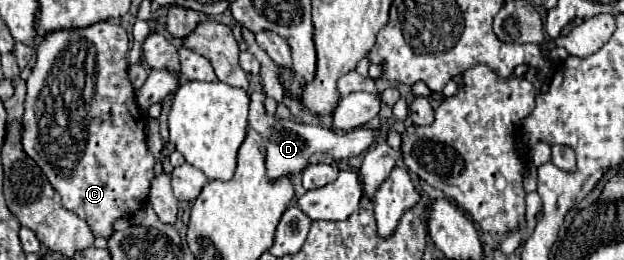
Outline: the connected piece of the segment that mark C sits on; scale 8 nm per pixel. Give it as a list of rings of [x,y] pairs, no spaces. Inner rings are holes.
[[[101,21],[95,23],[87,29],[71,29],[71,31],[59,31],[59,33],[47,33],[47,37],[41,39],[37,47],[37,63],[27,79],[27,97],[25,97],[25,115],[23,115],[23,151],[43,169],[45,177],[53,185],[53,189],[61,195],[61,203],[67,211],[73,211],[81,219],[85,219],[93,231],[95,237],[109,237],[113,233],[113,223],[121,217],[133,217],[139,209],[147,205],[147,193],[151,191],[151,181],[153,181],[153,167],[155,167],[155,157],[147,149],[145,143],[145,123],[147,115],[137,107],[135,101],[135,91],[133,85],[127,77],[127,53],[129,53],[129,37],[123,27],[117,23]]]

